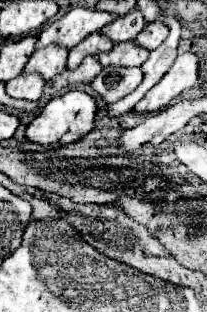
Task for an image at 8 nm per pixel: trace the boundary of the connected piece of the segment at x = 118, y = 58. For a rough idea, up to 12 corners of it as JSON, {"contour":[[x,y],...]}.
{"contour":[[134,42],[114,46],[110,54],[100,54],[106,66],[142,66],[148,50]]}

